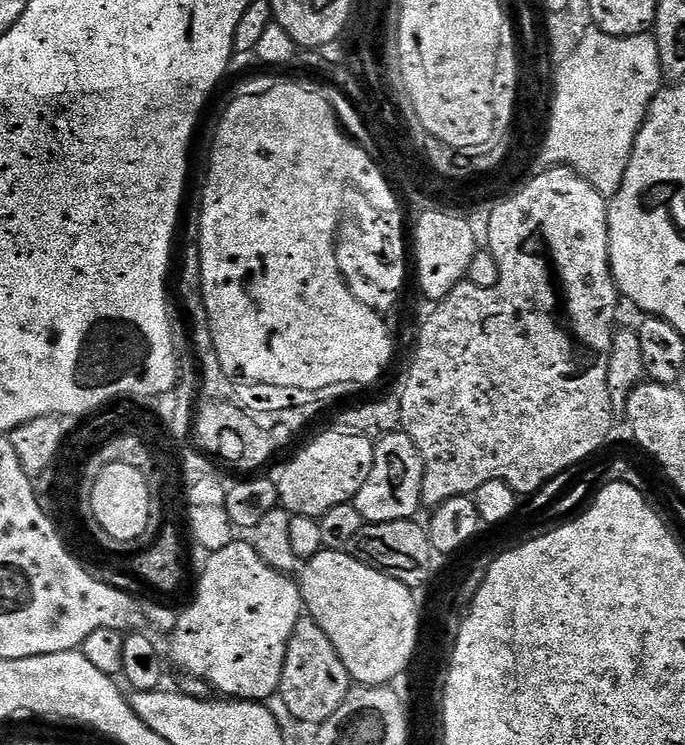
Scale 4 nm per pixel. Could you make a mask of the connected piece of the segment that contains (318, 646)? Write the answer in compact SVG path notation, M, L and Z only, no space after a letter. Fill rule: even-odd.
M302 618L294 626L294 634L290 634L290 642L286 646L286 662L282 666L280 691L278 700L296 720L304 724L319 726L342 706L348 697L354 681L348 675L342 658L338 658L338 650L326 638L326 634L311 618Z

